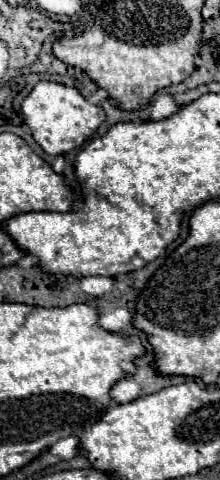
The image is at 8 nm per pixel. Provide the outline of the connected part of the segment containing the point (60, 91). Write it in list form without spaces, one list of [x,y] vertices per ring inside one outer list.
[[[47,80],[39,82],[23,100],[23,114],[33,138],[51,156],[59,156],[81,148],[105,120],[103,108],[91,104],[77,88]]]

